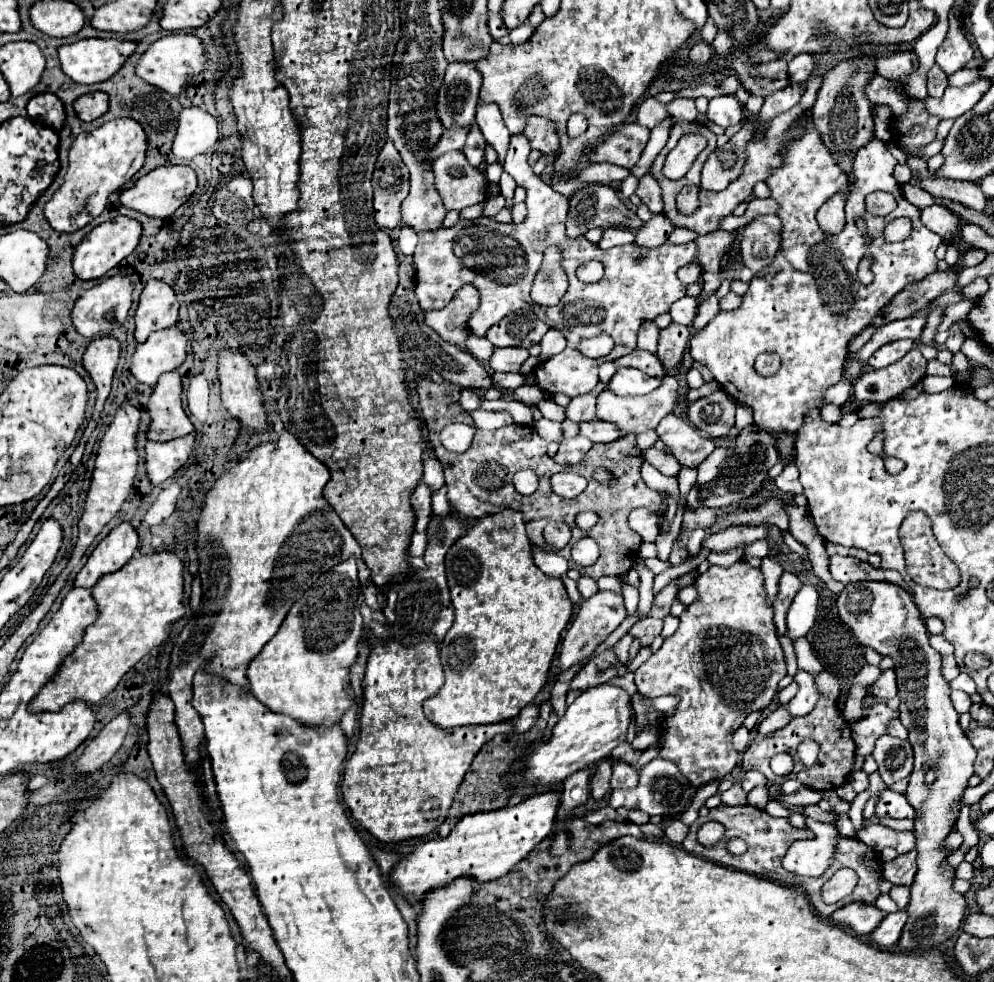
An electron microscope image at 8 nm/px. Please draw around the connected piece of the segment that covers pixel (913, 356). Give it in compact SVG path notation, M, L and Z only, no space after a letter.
M917 348L909 350L899 362L883 368L863 372L853 386L853 394L859 402L887 402L899 396L905 388L915 386L925 378L927 360Z

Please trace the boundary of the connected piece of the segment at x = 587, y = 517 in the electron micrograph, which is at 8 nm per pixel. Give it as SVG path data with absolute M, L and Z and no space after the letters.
M584 511L577 515L575 523L583 531L589 531L598 522L599 516L594 512Z

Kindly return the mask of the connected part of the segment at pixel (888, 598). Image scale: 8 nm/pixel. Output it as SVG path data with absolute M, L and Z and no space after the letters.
M853 582L841 590L837 610L841 620L853 630L863 646L869 646L895 662L901 700L899 720L909 730L909 742L915 754L915 768L905 796L917 810L915 836L919 852L919 870L911 884L907 904L909 918L903 926L897 948L901 952L929 952L947 942L965 916L965 898L951 888L951 878L955 874L953 868L945 864L949 852L943 852L941 844L957 820L959 808L955 802L973 774L975 748L959 726L959 714L949 700L949 682L941 674L941 656L931 648L925 620L909 592L891 582Z

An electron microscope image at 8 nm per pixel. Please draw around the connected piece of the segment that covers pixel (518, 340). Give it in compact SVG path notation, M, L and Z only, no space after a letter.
M521 310L505 316L501 322L491 326L487 332L487 338L497 348L503 348L503 346L531 348L543 338L547 330L549 326L541 322L531 310Z

